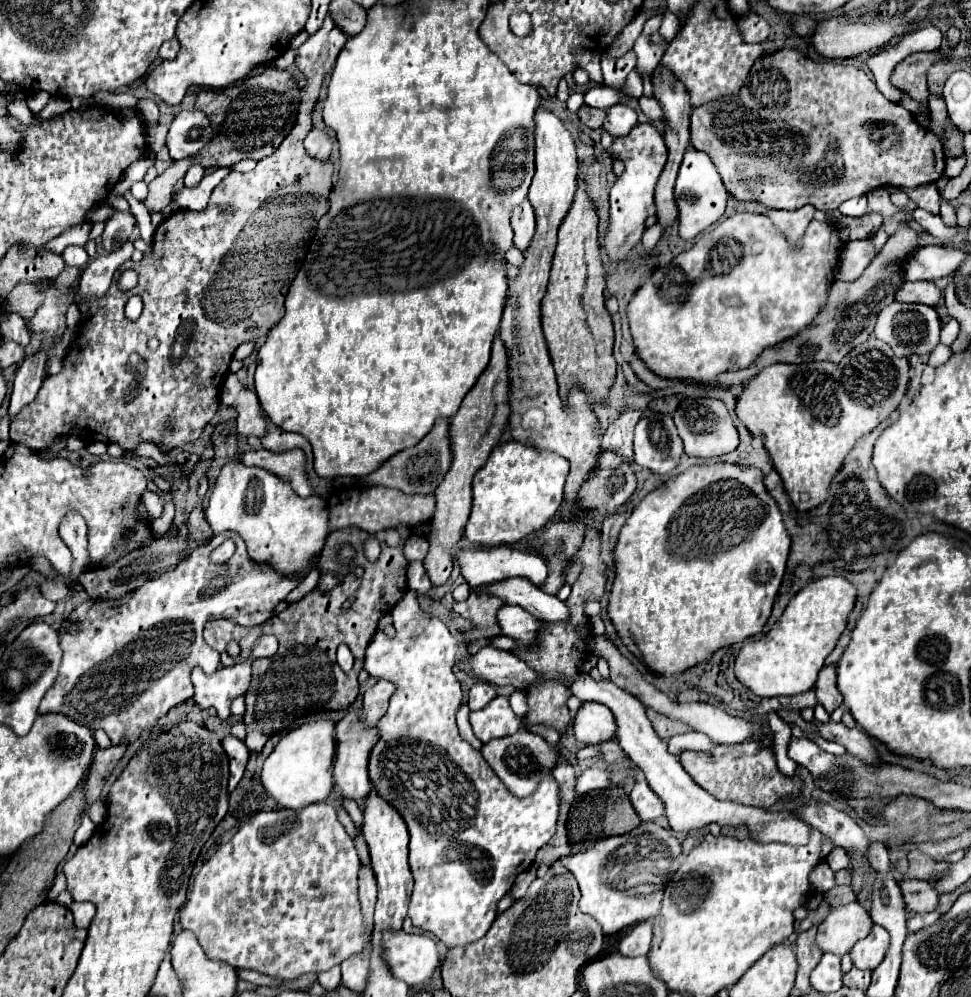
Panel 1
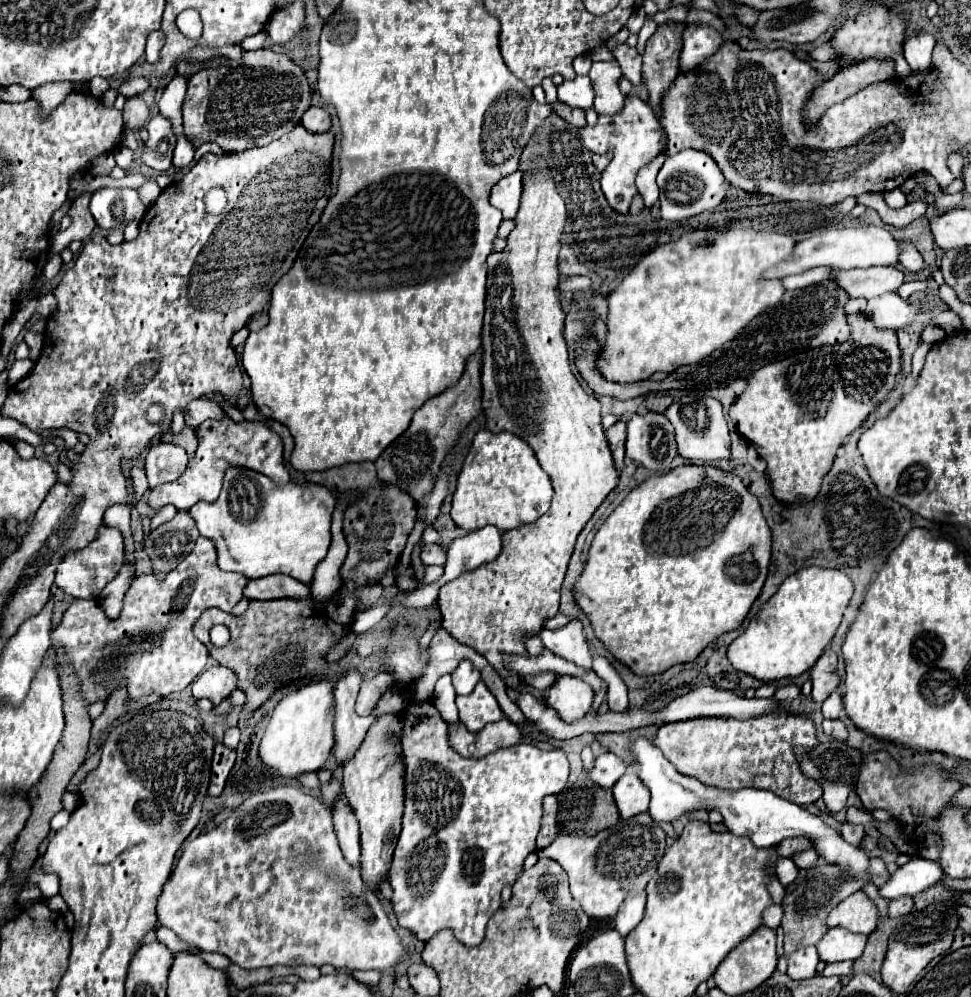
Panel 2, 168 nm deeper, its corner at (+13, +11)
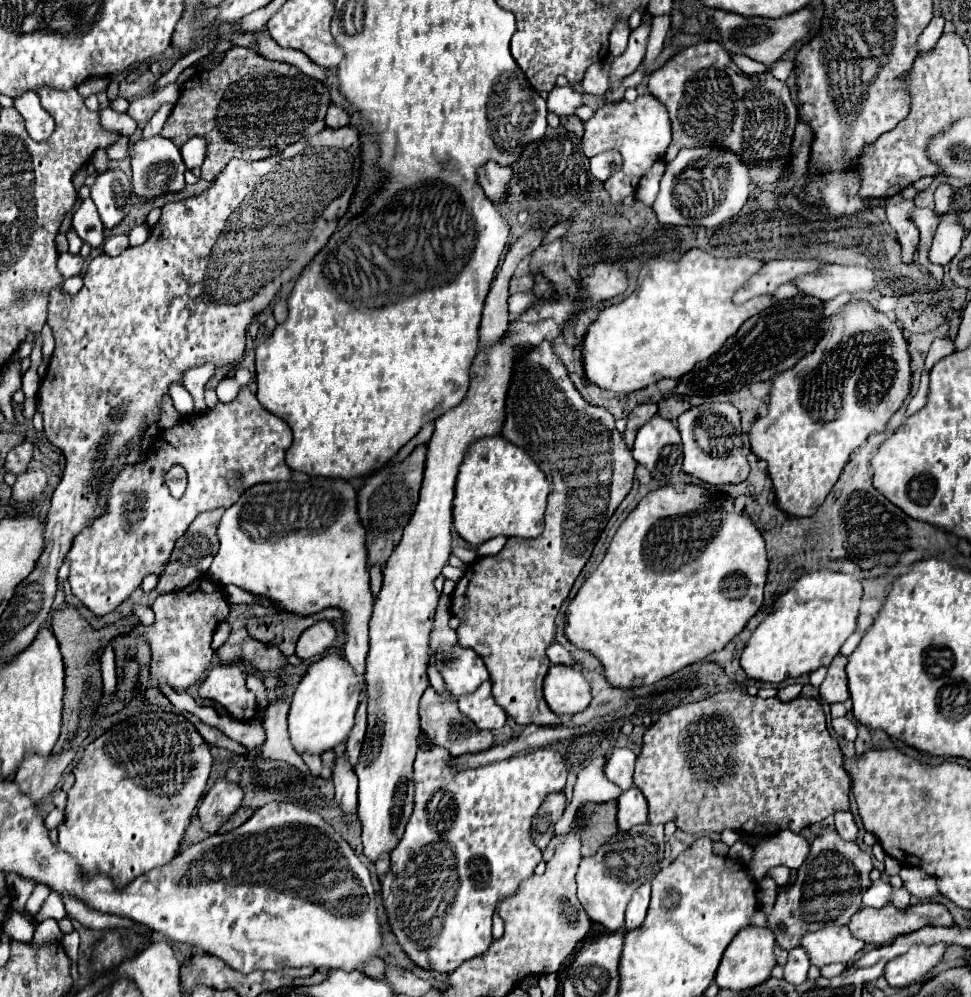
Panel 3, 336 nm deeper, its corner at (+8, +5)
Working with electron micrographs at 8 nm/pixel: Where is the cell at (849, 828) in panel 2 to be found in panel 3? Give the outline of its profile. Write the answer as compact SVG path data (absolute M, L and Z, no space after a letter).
M836 811L834 819L836 819L836 831L840 833L840 837L844 841L854 841L858 835L858 827L854 823L852 813L850 811Z

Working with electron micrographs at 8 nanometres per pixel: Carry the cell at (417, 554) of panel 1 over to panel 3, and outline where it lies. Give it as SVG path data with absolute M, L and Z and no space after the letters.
M428 687L420 699L420 729L422 733L438 747L444 747L452 757L456 755L464 755L464 753L478 753L484 751L488 747L492 747L494 743L494 735L490 731L480 731L474 727L472 721L468 721L468 717L464 717L456 705L456 699L446 699L440 697L432 687Z

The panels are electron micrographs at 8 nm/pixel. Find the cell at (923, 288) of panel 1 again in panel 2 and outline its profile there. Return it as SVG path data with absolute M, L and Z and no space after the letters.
M869 267L869 269L851 269L851 271L833 271L833 279L839 281L851 297L881 297L885 293L895 293L903 283L905 275L895 267Z

